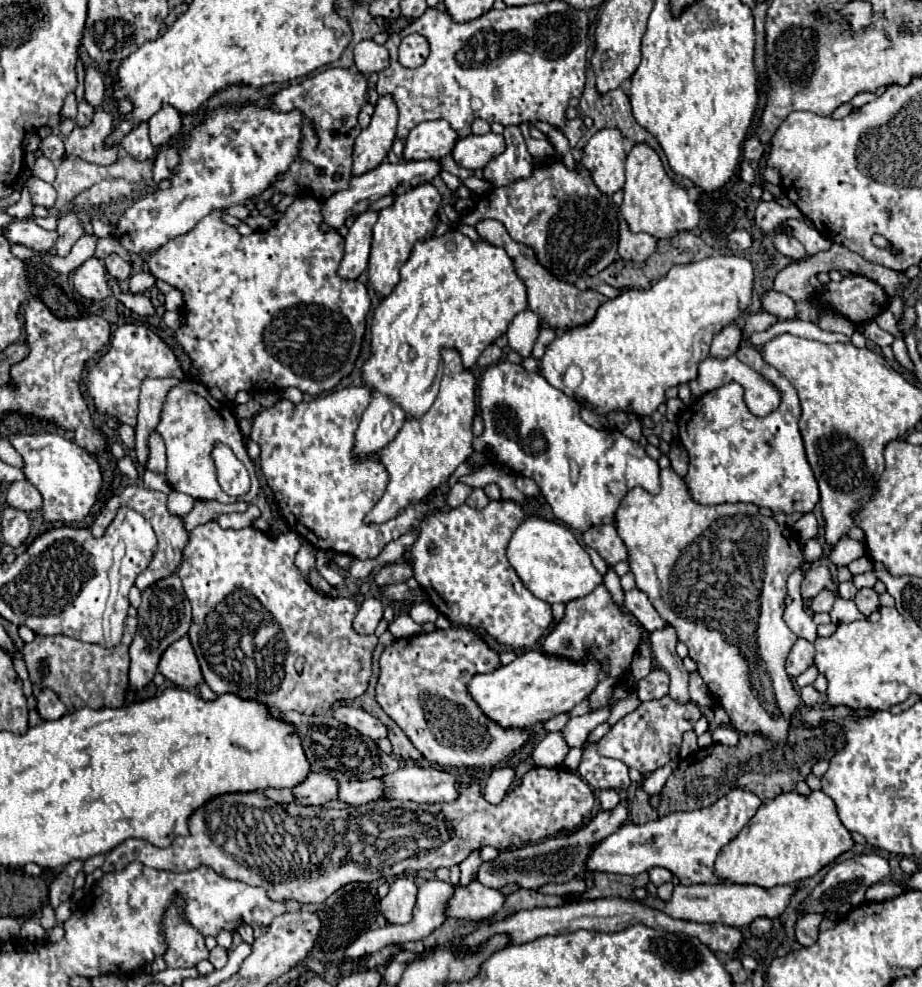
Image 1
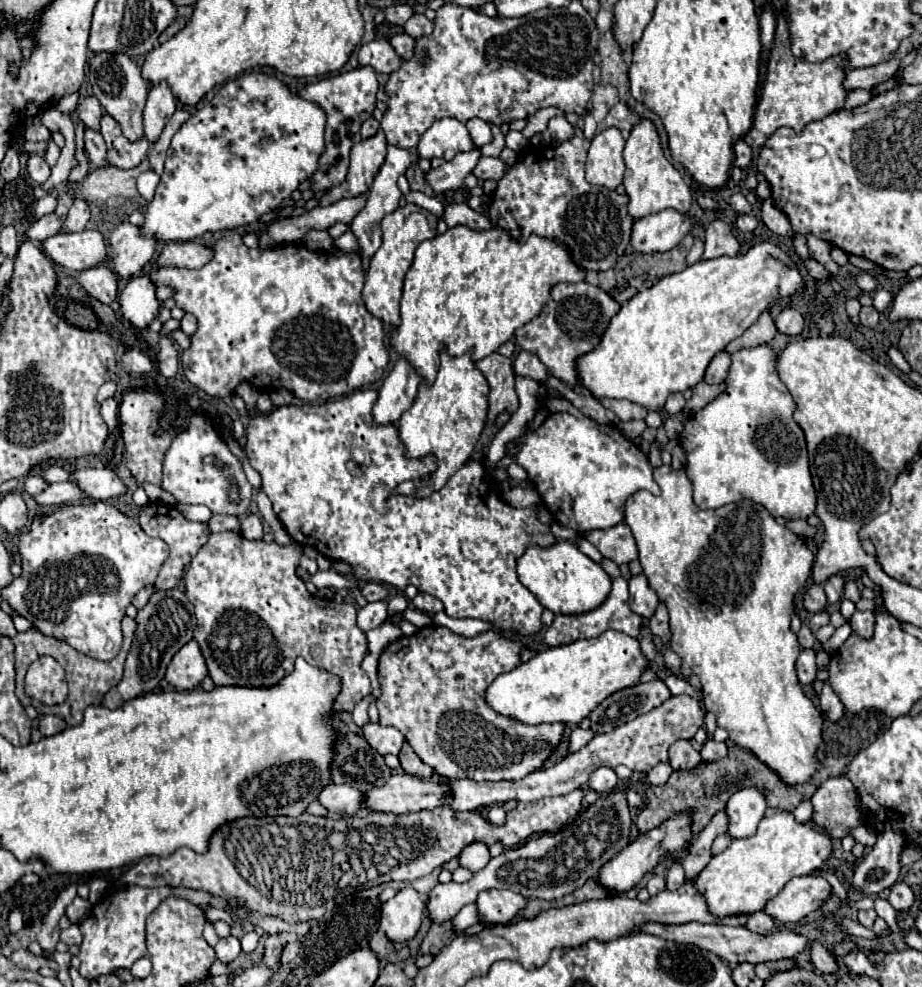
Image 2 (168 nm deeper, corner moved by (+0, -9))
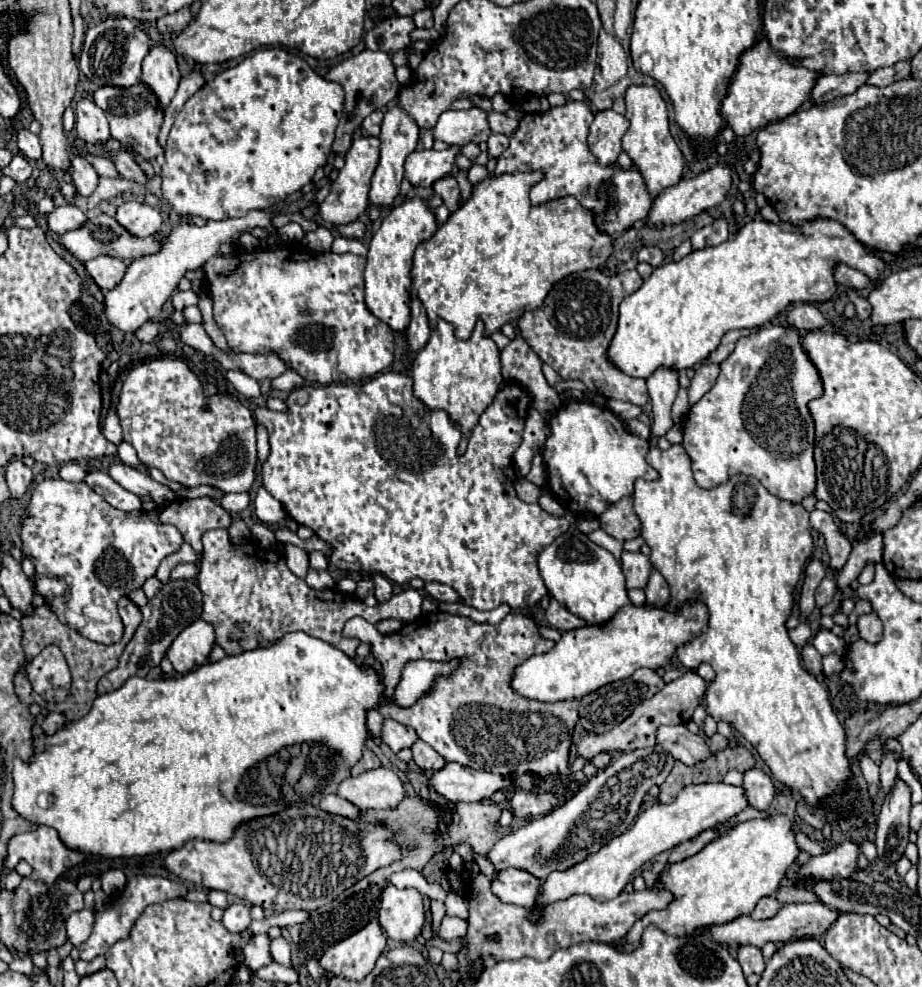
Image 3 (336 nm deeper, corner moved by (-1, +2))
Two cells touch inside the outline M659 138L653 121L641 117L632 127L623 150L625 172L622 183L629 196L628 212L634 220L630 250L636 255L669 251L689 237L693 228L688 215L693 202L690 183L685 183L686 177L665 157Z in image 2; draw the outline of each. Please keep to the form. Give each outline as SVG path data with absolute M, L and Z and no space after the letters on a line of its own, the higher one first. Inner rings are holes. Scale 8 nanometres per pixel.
M642 118L630 131L623 150L625 172L623 185L629 196L628 212L633 220L642 219L664 210L677 210L680 213L690 213L692 189L686 177L673 167L661 149L661 139L655 124L651 119Z
M664 210L647 215L634 220L630 250L636 255L669 251L689 237L692 228L691 217L677 210Z

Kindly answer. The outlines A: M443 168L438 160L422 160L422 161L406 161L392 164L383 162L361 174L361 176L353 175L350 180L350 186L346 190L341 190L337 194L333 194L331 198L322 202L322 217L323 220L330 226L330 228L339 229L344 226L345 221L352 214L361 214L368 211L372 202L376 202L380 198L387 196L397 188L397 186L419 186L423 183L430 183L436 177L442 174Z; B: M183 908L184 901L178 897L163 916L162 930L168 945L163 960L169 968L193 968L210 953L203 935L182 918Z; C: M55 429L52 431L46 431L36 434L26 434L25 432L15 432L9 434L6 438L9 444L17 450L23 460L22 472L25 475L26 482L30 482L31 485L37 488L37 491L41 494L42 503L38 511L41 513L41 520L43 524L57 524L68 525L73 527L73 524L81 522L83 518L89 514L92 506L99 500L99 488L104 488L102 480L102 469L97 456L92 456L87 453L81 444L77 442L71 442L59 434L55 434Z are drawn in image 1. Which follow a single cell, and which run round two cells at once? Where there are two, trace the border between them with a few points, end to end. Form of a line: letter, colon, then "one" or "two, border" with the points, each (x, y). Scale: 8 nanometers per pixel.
A: one
B: one
C: one

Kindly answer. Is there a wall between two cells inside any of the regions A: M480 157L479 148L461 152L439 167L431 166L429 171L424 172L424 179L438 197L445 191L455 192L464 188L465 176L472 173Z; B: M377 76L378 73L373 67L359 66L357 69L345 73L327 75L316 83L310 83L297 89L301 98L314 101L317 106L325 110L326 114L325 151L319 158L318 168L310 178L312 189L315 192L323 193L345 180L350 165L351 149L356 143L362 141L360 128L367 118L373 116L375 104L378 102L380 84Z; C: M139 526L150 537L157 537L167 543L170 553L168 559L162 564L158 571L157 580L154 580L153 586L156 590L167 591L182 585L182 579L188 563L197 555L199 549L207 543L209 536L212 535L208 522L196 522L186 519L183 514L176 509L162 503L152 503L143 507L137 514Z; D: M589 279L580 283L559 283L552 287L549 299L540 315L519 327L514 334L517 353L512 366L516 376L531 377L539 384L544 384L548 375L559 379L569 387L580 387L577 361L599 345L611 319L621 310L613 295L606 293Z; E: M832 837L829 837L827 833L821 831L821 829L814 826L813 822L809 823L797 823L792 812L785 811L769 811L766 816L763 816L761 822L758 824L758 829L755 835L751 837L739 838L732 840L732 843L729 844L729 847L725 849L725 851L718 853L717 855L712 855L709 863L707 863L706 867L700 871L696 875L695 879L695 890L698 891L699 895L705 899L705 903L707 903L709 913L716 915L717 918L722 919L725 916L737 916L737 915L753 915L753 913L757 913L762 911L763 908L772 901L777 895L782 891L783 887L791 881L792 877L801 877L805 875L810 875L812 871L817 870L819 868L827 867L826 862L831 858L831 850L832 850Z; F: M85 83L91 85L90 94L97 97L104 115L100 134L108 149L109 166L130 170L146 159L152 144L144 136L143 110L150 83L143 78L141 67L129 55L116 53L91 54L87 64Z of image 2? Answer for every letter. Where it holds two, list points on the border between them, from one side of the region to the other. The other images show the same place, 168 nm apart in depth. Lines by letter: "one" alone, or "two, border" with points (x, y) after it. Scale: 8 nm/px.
A: one
B: one
C: one
D: two, border (519, 350), (532, 352), (550, 374)
E: one
F: two, border (105, 113), (119, 125), (124, 136), (131, 141), (144, 136)

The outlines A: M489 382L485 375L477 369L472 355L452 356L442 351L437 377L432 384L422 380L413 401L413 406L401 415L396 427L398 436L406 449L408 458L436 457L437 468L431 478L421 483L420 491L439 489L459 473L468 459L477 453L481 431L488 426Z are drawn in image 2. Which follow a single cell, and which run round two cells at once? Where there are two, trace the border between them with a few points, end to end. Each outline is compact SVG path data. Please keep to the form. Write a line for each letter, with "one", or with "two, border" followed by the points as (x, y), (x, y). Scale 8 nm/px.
A: one

